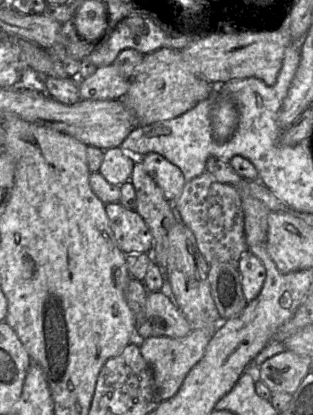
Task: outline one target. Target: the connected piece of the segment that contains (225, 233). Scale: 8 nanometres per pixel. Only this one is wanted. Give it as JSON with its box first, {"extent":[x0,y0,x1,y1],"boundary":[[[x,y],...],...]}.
{"extent":[174,171,247,269],"boundary":[[[204,171],[200,176],[186,182],[180,197],[174,202],[174,209],[194,234],[197,246],[208,264],[226,263],[238,269],[243,254],[247,251],[244,231],[244,213],[241,198],[234,186],[219,183],[216,178]]]}

